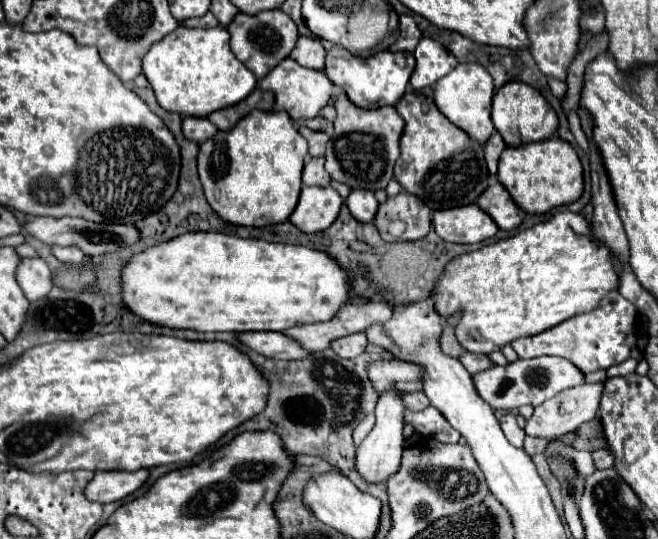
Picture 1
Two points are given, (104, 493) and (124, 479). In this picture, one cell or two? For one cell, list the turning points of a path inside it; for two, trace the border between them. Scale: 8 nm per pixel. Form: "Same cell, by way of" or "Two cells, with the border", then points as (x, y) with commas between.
Same cell, by way of (110, 495), (115, 485)

